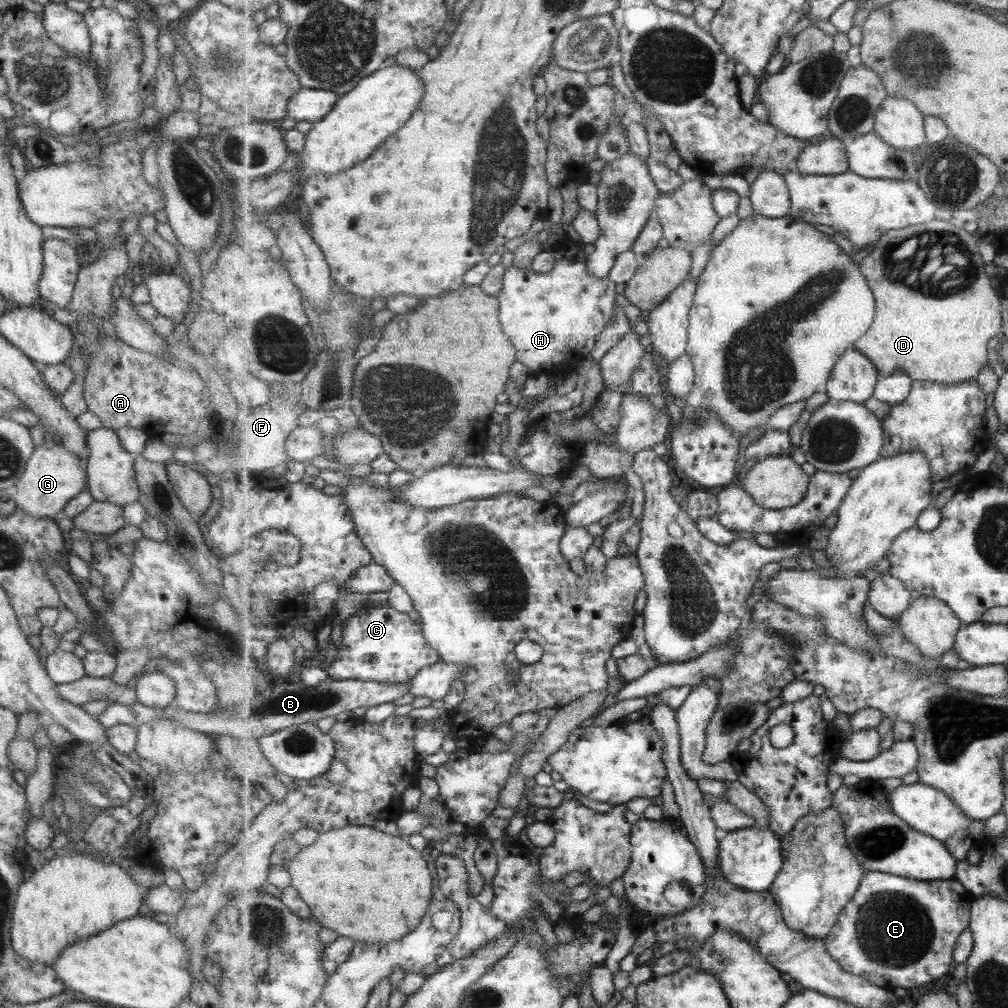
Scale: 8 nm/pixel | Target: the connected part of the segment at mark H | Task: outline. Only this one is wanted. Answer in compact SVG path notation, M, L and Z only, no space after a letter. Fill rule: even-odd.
M579 206L579 211L575 219L572 221L572 226L578 232L579 244L575 245L569 240L561 239L559 244L556 245L555 249L553 250L553 253L555 253L556 256L556 265L551 272L548 272L547 274L540 274L540 272L535 272L532 268L521 269L515 267L512 264L507 268L503 290L501 290L501 292L497 296L497 298L499 298L500 300L500 320L501 320L501 324L505 328L505 334L509 338L511 338L511 340L514 342L514 345L517 347L518 350L517 361L521 362L527 368L529 368L529 371L532 375L540 374L540 373L549 373L550 375L555 376L555 378L557 378L558 376L561 376L561 374L564 371L575 370L577 362L579 362L579 360L583 360L582 358L585 356L585 354L589 354L589 353L591 354L592 350L595 348L597 337L599 337L600 334L604 332L604 330L607 328L607 325L610 323L610 320L615 316L616 313L615 296L617 296L617 293L615 293L615 283L611 281L609 278L601 280L600 278L593 276L588 271L587 254L585 254L585 251L583 251L582 248L582 245L586 245L586 244L595 245L595 242L597 242L597 239L601 234L601 227L599 221L597 220L596 215L593 214L592 212L588 212L588 210L584 210L584 208ZM569 248L573 252L575 252L575 258L572 260L567 260L567 256L565 256L565 250Z

